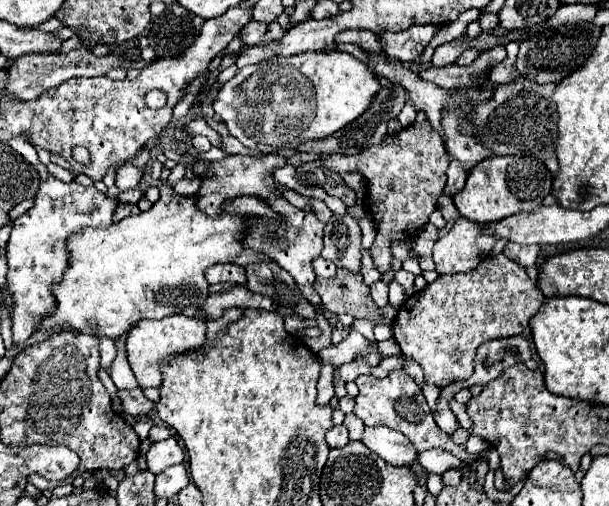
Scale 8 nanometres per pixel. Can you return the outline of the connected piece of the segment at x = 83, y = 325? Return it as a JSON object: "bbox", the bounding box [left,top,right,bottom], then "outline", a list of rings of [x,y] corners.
{"bbox":[38,185,272,339],"outline":[[[170,185],[160,187],[160,199],[150,211],[126,217],[106,229],[86,229],[84,233],[70,235],[68,241],[68,267],[62,281],[52,285],[56,311],[42,317],[38,331],[52,331],[54,327],[68,327],[74,333],[106,335],[116,339],[126,333],[140,319],[162,319],[172,313],[202,317],[200,305],[208,297],[208,281],[204,273],[216,263],[232,263],[242,251],[240,239],[244,231],[244,217],[272,217],[272,209],[258,197],[236,197],[224,207],[220,219],[210,219],[196,207],[196,197],[180,197]]]}

